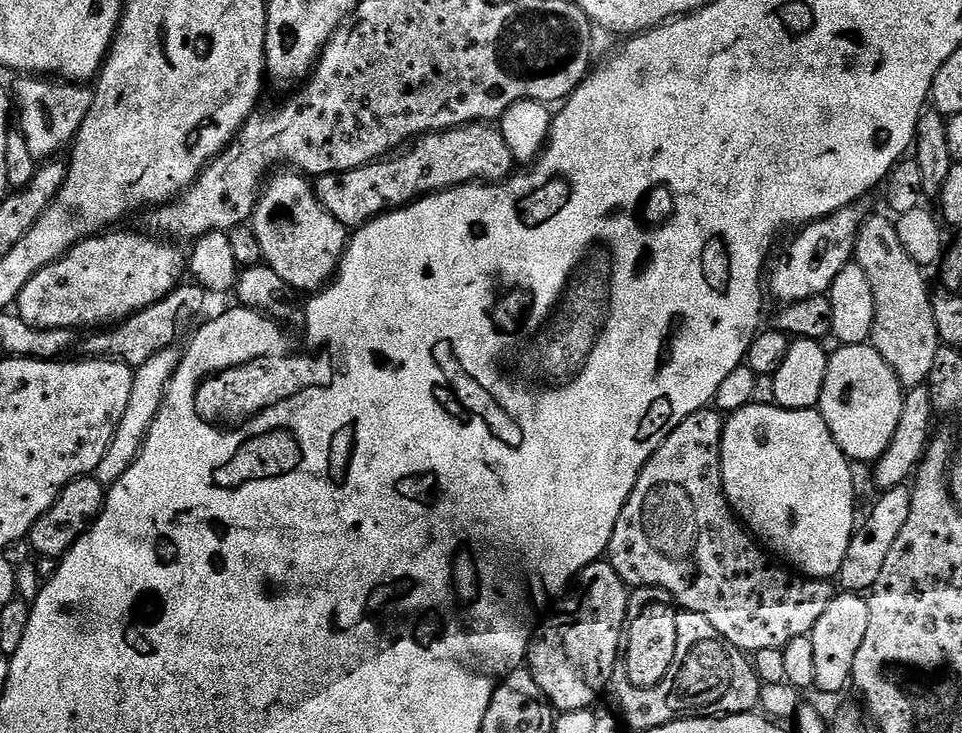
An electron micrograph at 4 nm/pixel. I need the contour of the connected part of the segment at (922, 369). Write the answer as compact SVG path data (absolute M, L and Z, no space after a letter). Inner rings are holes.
M869 215L861 224L856 234L854 263L866 270L866 278L870 278L870 290L874 290L874 326L870 341L872 347L878 350L878 354L882 354L882 358L891 366L905 389L918 388L927 381L934 366L936 352L942 345L932 313L930 287L928 288L927 282L924 281L925 273L920 265L914 262L914 258L910 258L910 254L902 250L895 223L887 215L884 216Z

